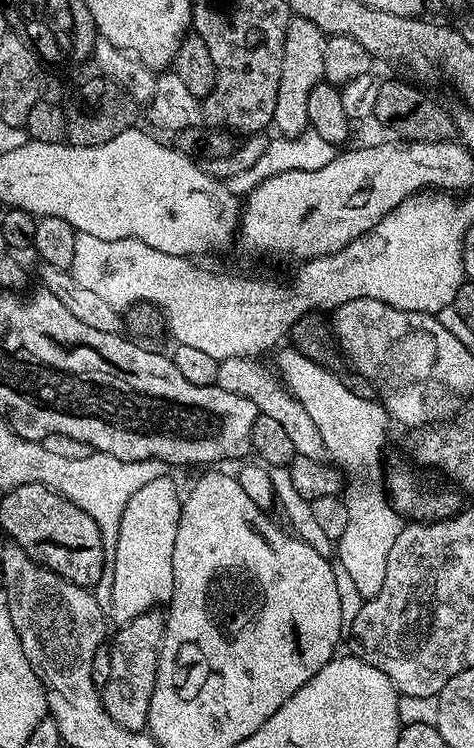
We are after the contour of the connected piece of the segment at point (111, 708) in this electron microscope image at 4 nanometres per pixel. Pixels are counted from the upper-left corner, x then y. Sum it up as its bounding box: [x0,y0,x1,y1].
[102,610,164,732]

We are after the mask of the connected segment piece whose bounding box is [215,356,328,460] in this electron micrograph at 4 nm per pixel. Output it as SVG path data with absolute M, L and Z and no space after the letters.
M231 356L220 361L218 366L218 378L215 385L222 390L230 390L230 394L238 394L242 398L250 398L254 402L257 413L261 416L274 418L282 430L286 430L290 442L294 442L294 450L297 456L324 460L328 456L327 448L323 444L322 434L319 433L318 426L310 418L310 414L303 405L296 402L286 391L285 385L278 379L275 371L267 372L264 368L256 365L255 359L247 356Z

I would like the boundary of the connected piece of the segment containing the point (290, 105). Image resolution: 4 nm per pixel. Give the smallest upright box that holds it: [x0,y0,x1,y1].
[271,16,326,136]

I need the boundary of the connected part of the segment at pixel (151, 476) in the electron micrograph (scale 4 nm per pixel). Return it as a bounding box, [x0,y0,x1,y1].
[20,451,170,542]

